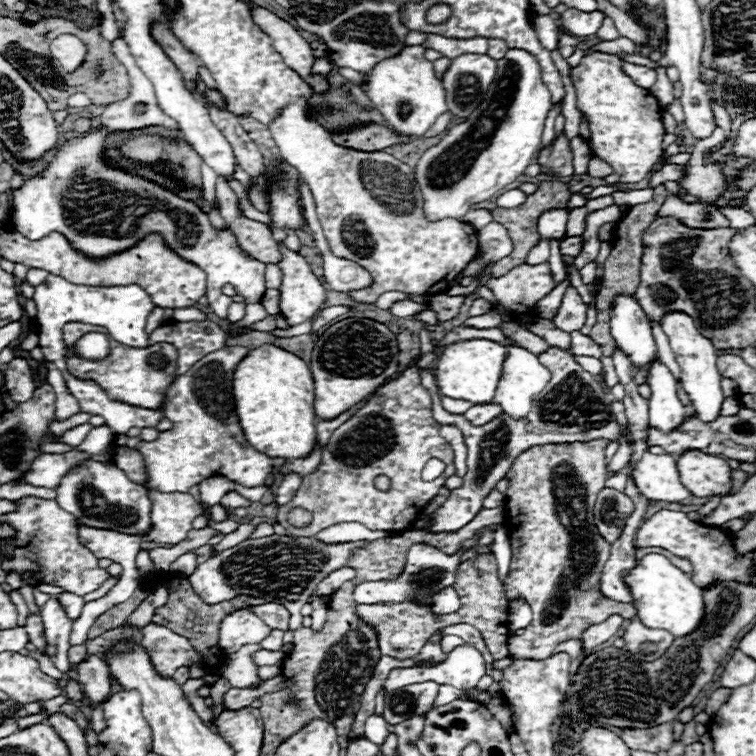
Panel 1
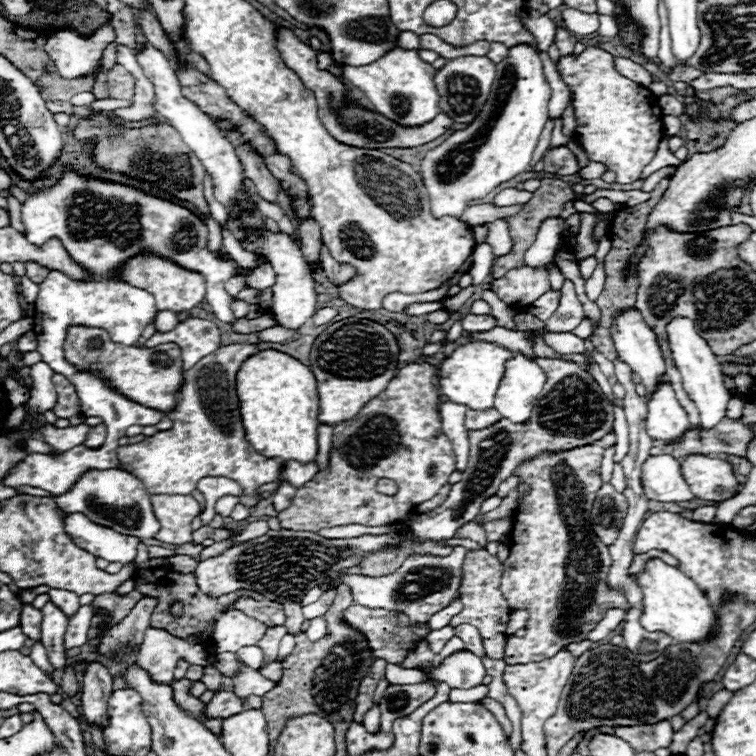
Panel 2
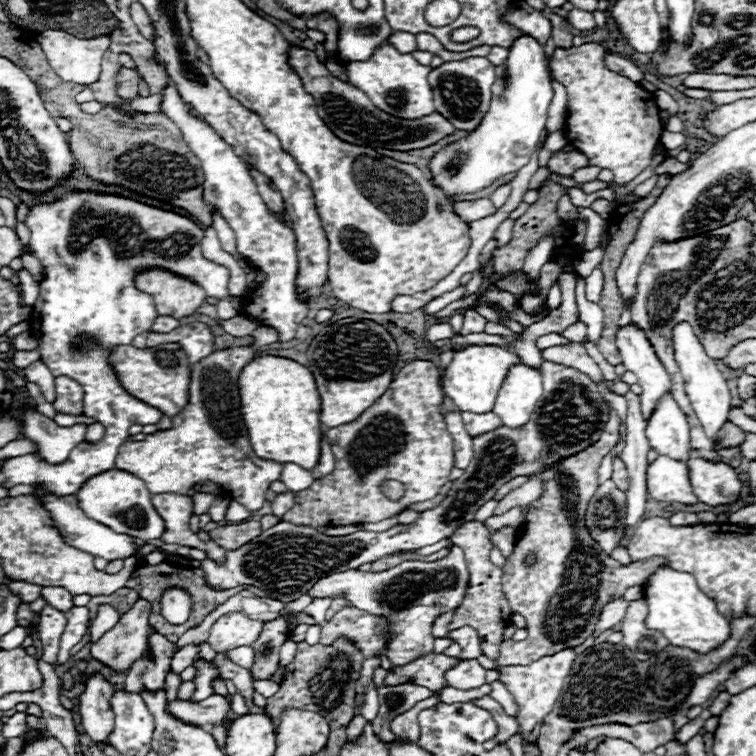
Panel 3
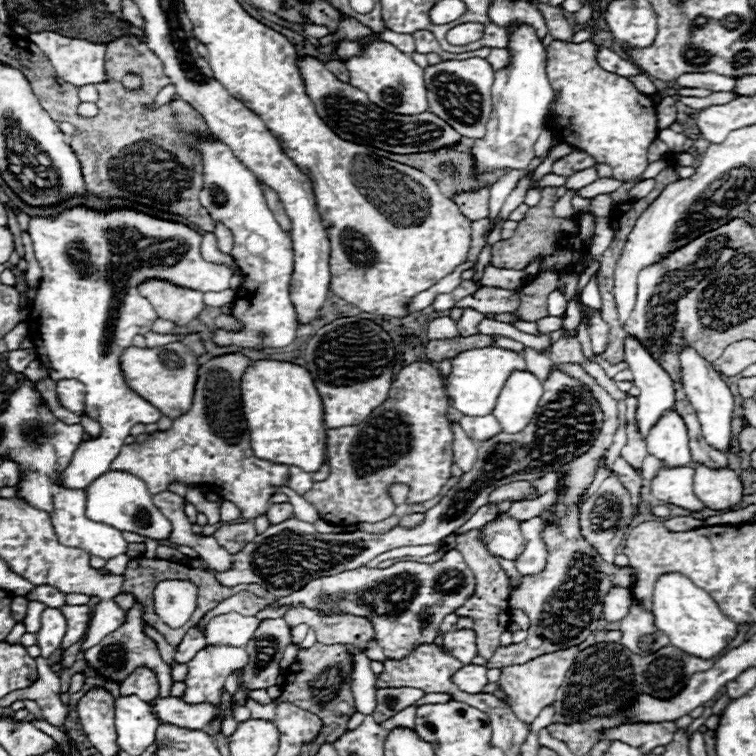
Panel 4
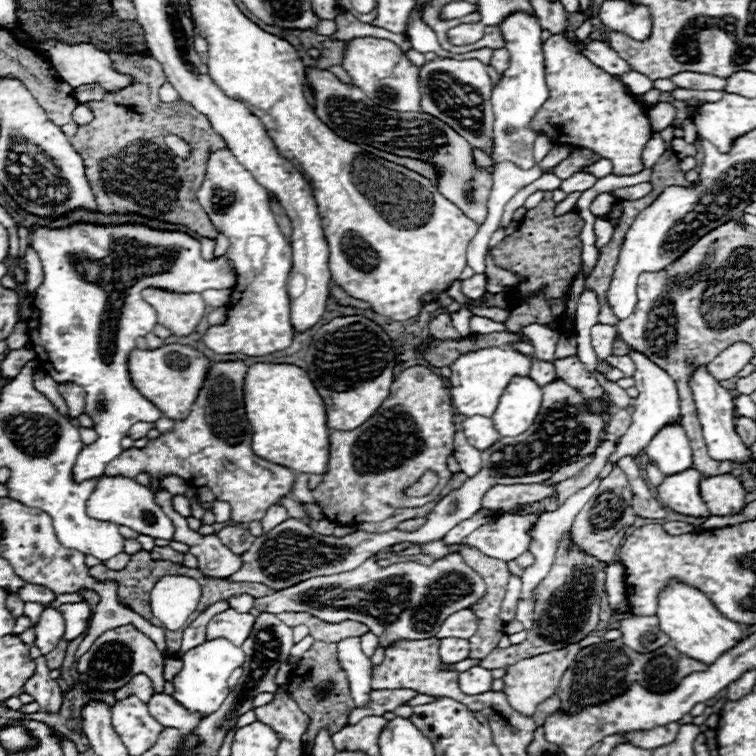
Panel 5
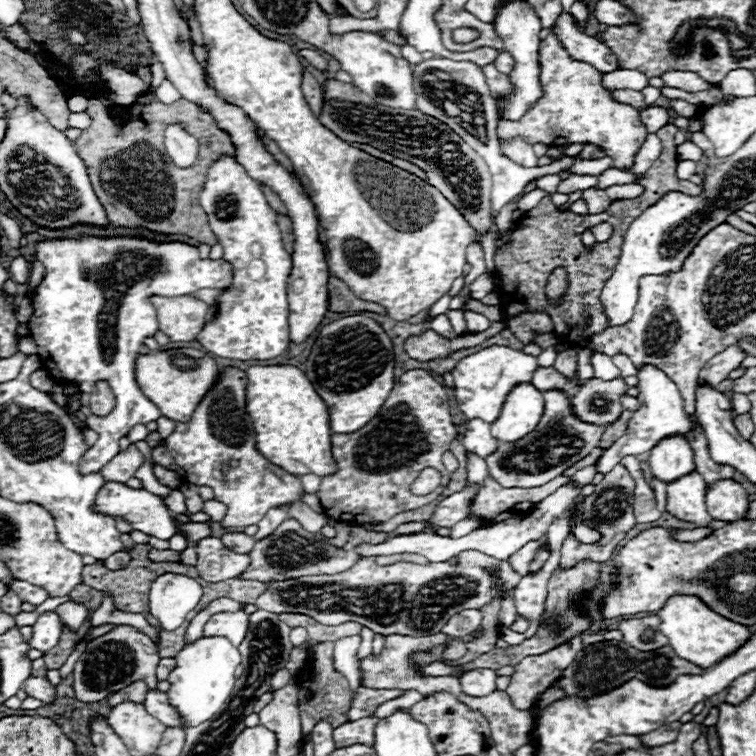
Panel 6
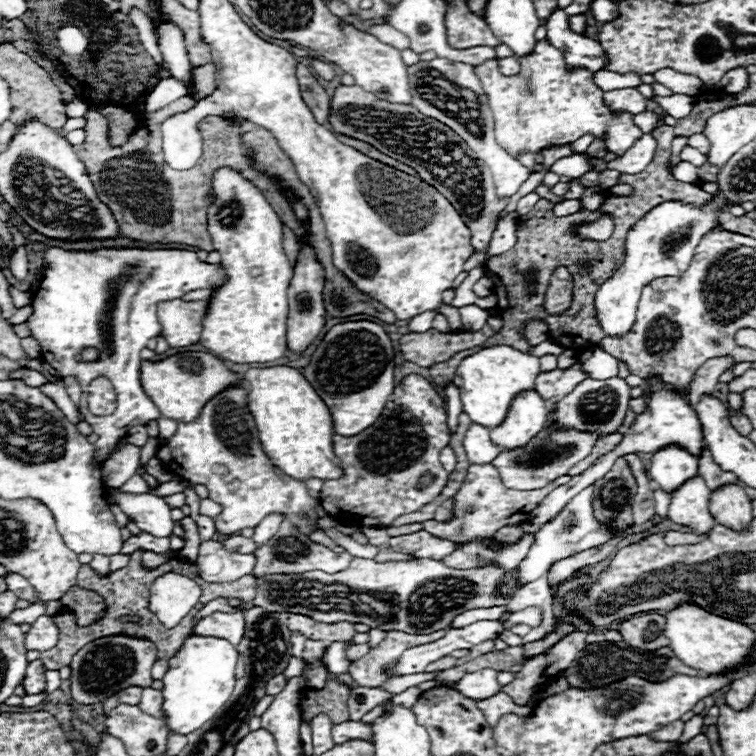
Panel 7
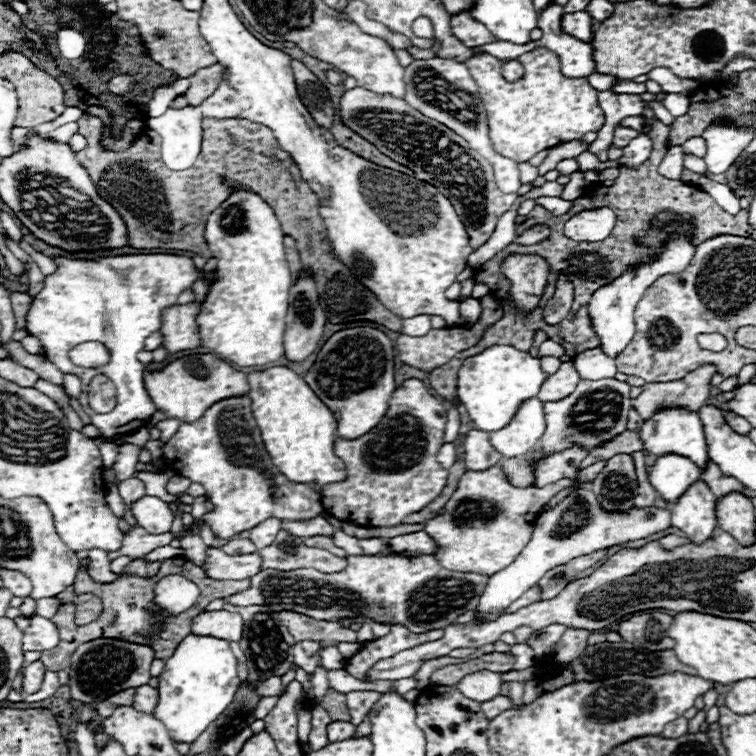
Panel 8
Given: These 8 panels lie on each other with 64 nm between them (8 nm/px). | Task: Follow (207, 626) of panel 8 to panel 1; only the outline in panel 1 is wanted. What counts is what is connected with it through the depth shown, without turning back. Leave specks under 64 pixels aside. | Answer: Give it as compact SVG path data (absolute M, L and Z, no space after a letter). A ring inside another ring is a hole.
M238 610L220 624L220 648L234 654L242 644L258 644L270 634L270 626L250 610Z

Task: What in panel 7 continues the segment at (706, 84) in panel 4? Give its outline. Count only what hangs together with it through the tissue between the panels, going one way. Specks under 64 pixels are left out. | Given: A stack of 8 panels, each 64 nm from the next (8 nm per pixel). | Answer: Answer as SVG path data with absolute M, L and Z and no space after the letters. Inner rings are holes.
M662 70L658 74L654 74L654 78L672 88L672 92L676 94L686 94L686 96L696 96L704 90L704 84L698 76L692 76L692 74L680 74L680 72L674 72L674 70Z

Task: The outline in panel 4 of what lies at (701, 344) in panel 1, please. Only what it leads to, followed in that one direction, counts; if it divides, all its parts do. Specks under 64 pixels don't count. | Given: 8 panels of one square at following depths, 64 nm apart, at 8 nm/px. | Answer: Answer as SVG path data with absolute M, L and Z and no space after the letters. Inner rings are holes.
M682 346L680 350L680 366L682 366L682 382L686 398L690 400L692 408L696 410L698 422L702 426L702 434L706 442L710 442L718 450L728 450L728 444L732 440L732 410L734 410L734 396L726 382L722 380L720 372L714 370L714 366L704 360L692 346Z

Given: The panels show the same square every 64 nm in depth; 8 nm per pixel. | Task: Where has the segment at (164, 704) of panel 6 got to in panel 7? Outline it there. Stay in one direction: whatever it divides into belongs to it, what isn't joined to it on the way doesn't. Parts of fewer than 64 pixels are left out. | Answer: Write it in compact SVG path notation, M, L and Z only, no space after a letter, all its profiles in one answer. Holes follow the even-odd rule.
M144 688L144 690L142 690L142 700L140 700L138 706L140 706L146 714L164 720L162 704L164 704L164 696L162 696L160 690L154 690L154 688Z

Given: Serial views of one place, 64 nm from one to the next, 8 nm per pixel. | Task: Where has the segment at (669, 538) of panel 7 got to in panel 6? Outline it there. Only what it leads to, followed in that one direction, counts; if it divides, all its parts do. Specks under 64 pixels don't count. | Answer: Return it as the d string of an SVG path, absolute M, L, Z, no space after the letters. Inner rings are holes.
M700 527L693 530L683 530L678 534L671 535L671 537L681 542L697 542L702 538L708 537L712 532L713 530L709 527Z

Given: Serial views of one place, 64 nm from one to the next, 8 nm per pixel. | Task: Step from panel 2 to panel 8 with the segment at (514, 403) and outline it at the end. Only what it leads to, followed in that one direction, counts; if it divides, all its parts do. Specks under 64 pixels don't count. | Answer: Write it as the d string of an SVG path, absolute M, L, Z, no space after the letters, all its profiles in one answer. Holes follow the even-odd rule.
M538 398L524 400L510 420L510 424L498 432L490 432L490 442L504 458L522 456L534 448L534 444L544 434L544 404Z

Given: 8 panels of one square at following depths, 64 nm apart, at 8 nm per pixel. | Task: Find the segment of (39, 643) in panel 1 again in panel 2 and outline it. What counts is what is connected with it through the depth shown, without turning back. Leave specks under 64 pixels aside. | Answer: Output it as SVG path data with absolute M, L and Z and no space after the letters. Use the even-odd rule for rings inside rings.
M30 604L22 608L20 614L20 628L24 630L24 634L28 638L32 638L34 642L40 642L40 624L42 624L42 614L40 610L32 608Z

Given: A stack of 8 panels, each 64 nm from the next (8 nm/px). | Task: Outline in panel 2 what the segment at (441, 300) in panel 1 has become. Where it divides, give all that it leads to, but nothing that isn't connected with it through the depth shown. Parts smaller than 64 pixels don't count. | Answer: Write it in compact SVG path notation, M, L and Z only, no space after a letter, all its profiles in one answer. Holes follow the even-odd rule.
M474 286L462 288L462 292L458 292L456 296L450 296L450 298L446 298L446 300L444 300L444 306L442 306L442 308L444 308L444 310L448 310L450 314L458 312L458 310L462 308L462 304L464 304L464 302L466 302L466 300L468 300L468 298L470 298L472 294L474 294L474 290L476 290Z

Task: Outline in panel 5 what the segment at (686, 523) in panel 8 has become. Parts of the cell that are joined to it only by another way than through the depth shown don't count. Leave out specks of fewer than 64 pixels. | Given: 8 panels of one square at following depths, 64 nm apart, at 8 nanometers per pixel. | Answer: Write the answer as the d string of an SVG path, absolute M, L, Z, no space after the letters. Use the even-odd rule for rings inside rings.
M688 468L686 472L678 472L674 476L664 476L662 484L656 488L656 498L686 516L710 516L706 504L698 494L698 478L700 472Z

